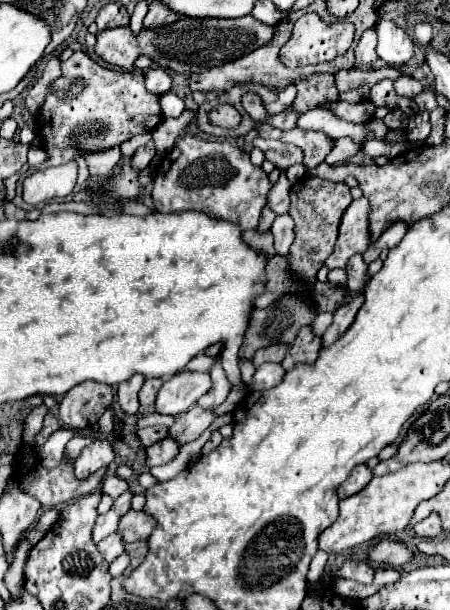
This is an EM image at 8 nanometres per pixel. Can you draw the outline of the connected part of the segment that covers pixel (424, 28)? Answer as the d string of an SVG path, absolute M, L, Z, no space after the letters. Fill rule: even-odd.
M418 22L414 26L414 40L418 46L428 46L430 44L430 38L432 38L432 28L428 22Z

